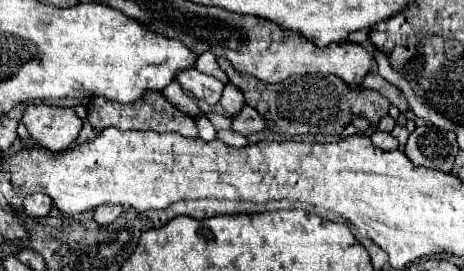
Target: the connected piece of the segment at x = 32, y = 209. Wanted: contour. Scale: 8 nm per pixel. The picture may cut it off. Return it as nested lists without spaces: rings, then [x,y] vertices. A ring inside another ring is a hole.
[[[25,196],[23,198],[23,210],[25,214],[29,214],[29,218],[43,218],[49,214],[53,202],[49,200],[49,196]]]

